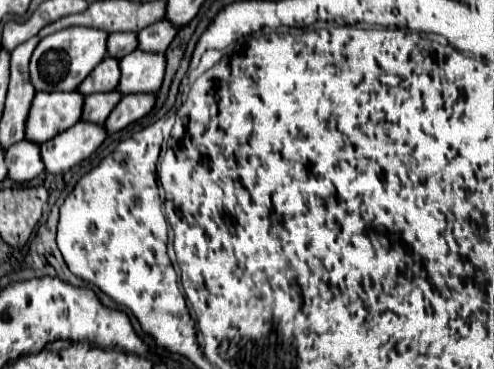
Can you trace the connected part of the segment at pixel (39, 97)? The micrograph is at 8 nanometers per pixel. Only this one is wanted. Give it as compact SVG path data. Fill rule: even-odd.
M79 91L37 93L27 117L27 139L45 143L81 121L85 95Z

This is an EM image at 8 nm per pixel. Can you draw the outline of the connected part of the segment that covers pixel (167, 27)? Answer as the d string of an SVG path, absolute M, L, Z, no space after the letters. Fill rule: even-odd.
M161 19L149 27L145 27L141 33L137 33L139 37L139 49L143 51L167 51L167 47L171 45L171 41L175 39L175 35L179 33L179 27L173 25L169 19Z

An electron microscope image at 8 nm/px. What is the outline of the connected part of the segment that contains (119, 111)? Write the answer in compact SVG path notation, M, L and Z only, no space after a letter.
M133 93L133 95L125 95L119 105L113 109L113 113L109 115L109 119L105 121L105 127L109 133L115 133L123 127L127 127L129 123L145 117L153 107L155 107L157 97L153 93Z

